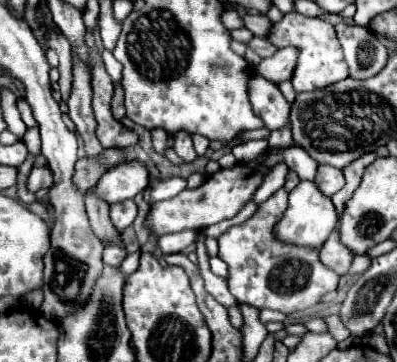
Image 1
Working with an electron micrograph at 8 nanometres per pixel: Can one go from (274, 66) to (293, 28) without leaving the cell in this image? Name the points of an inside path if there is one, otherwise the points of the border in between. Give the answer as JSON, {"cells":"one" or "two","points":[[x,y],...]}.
{"cells":"two","points":[[279,49],[282,49],[286,46],[293,46],[300,50],[297,66],[295,67],[295,72],[293,73],[293,78],[291,80]]}

